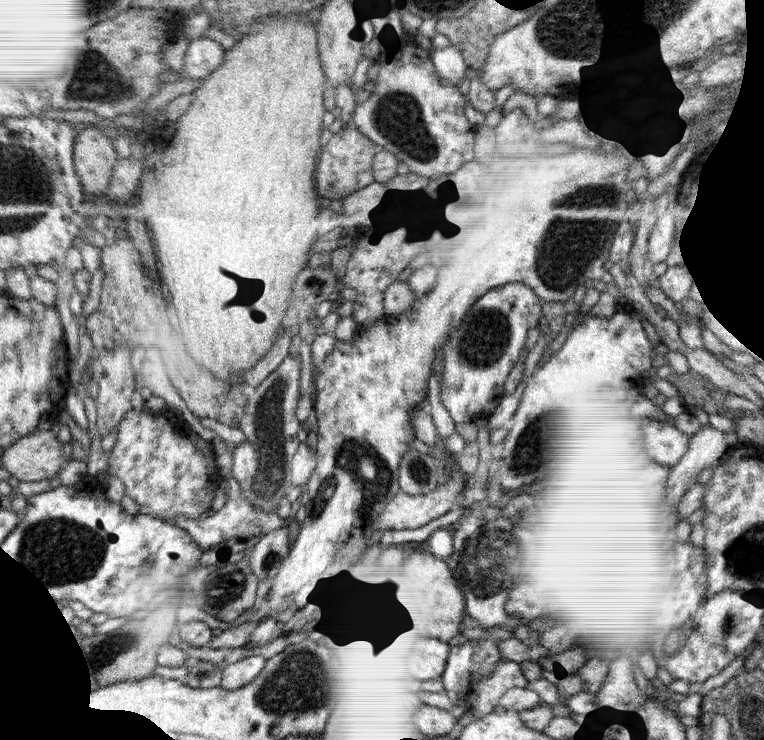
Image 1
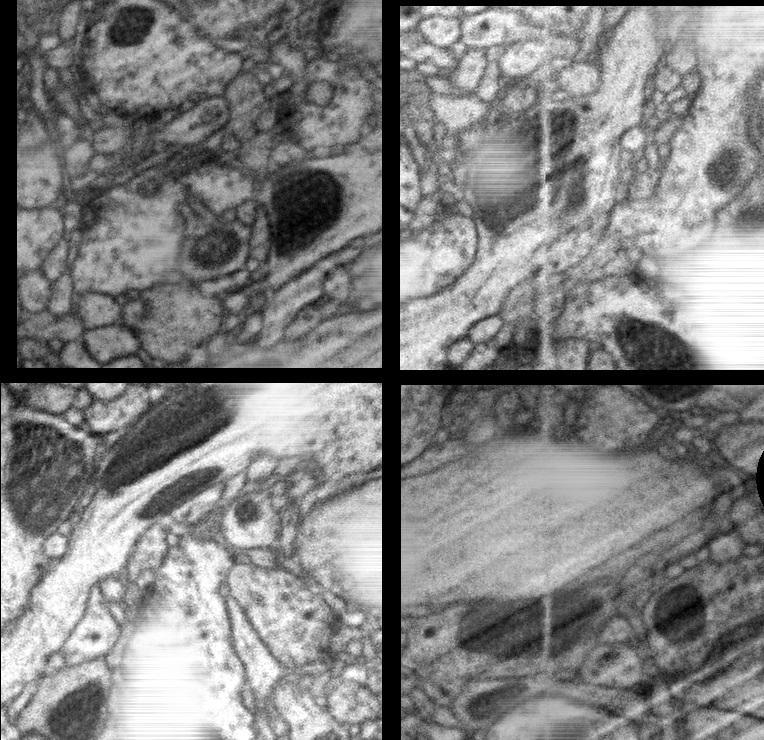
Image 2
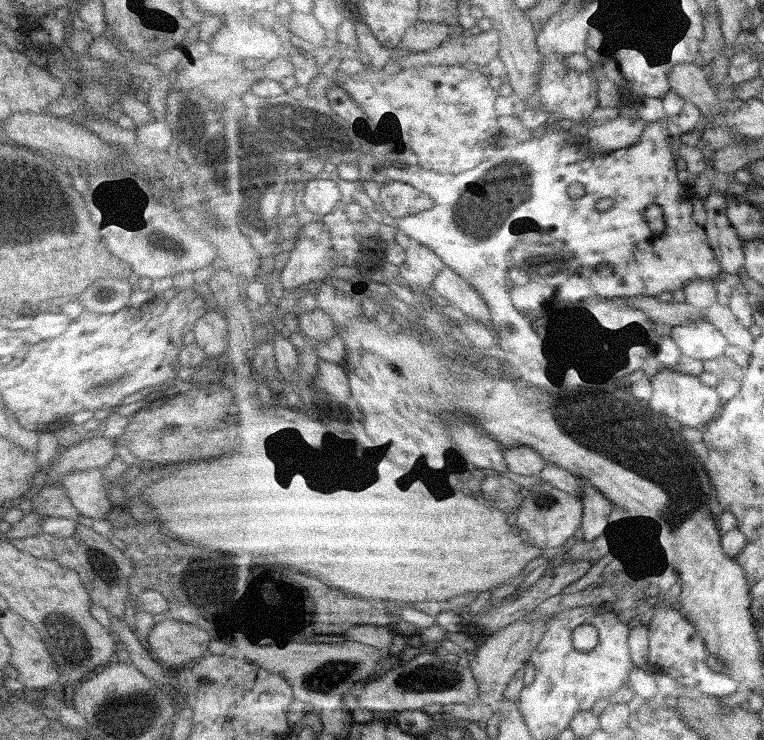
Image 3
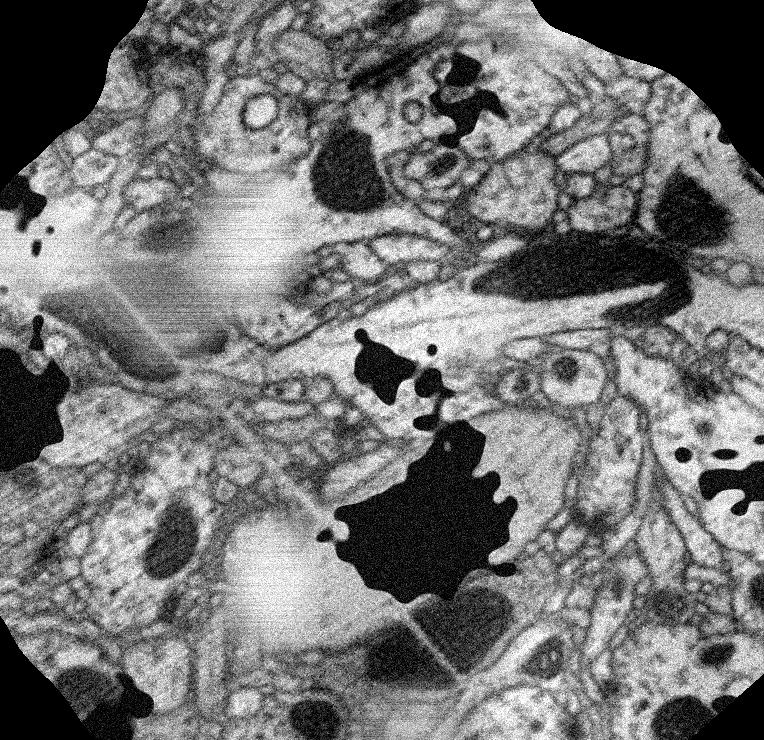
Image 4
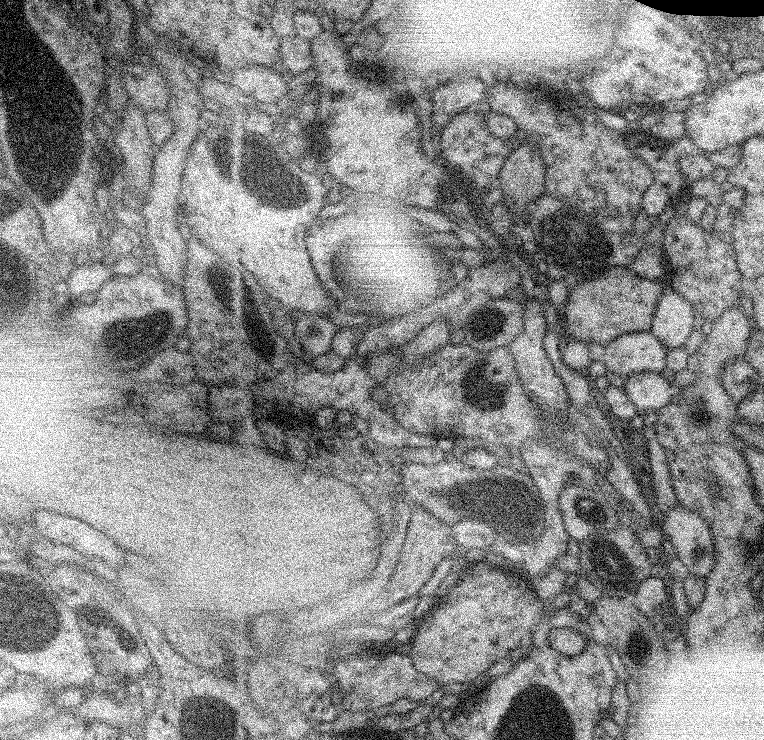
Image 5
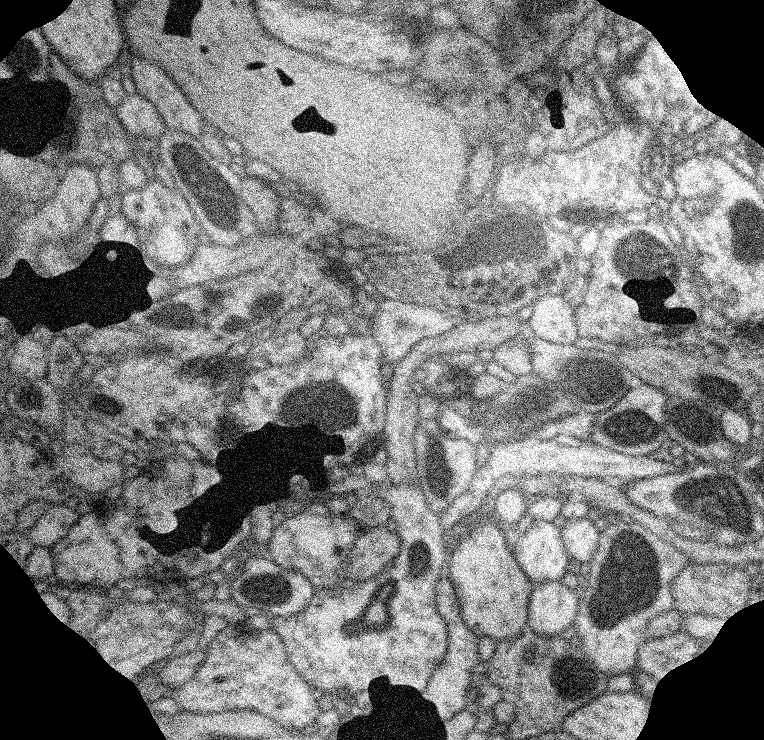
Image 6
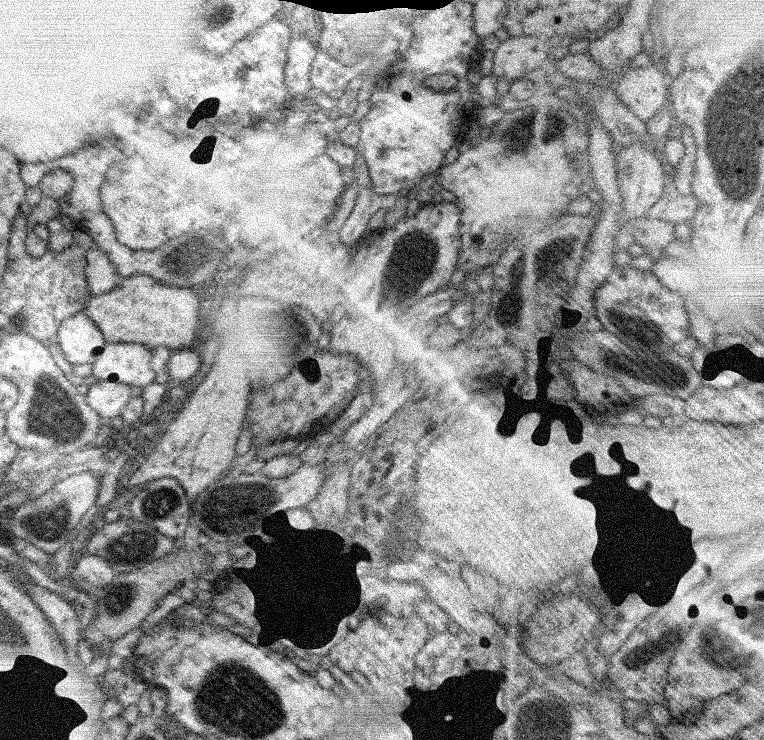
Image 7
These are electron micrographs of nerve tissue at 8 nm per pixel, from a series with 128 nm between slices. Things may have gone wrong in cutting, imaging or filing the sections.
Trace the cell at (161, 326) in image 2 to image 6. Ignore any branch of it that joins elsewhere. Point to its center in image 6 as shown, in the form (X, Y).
(494, 595)

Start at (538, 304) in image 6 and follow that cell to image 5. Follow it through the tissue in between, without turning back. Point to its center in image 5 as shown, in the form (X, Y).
(471, 534)

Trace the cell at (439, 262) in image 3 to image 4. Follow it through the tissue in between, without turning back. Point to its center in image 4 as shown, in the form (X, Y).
(360, 260)

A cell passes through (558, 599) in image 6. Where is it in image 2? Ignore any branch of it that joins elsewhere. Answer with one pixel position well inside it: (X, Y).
(95, 311)

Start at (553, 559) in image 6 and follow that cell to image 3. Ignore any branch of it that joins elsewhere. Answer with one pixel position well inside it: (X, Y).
(701, 341)

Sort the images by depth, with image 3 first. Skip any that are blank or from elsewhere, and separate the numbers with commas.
3, 4, 2, 1, 5, 7, 6

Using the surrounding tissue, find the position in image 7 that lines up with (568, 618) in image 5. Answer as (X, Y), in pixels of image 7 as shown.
(186, 594)

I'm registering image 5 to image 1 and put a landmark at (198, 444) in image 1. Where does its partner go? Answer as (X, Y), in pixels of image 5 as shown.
(458, 582)

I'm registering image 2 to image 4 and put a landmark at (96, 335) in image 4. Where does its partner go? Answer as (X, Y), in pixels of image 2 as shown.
(589, 160)

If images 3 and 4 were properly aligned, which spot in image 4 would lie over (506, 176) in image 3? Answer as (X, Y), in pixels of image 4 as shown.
(341, 131)

